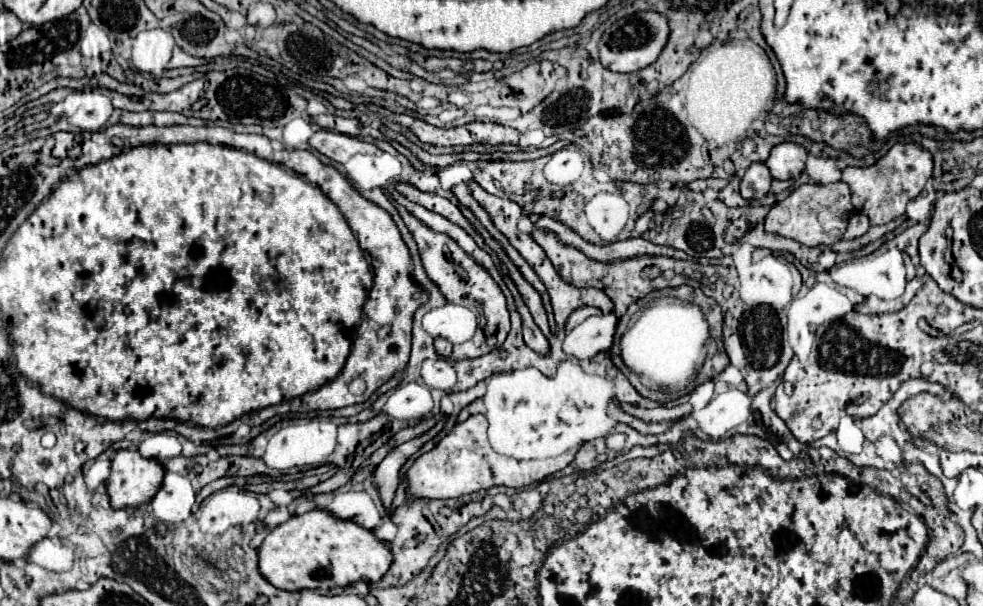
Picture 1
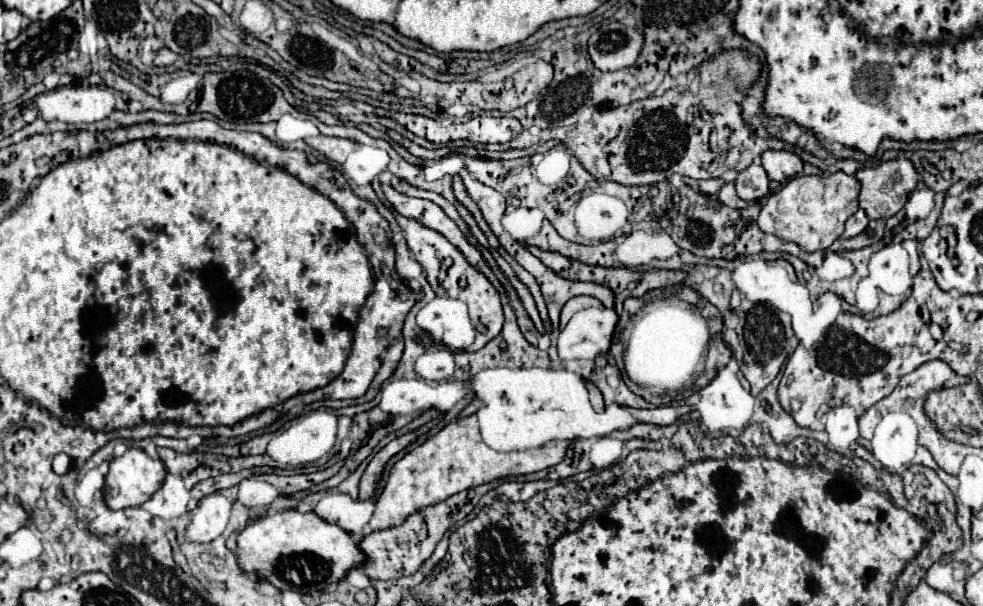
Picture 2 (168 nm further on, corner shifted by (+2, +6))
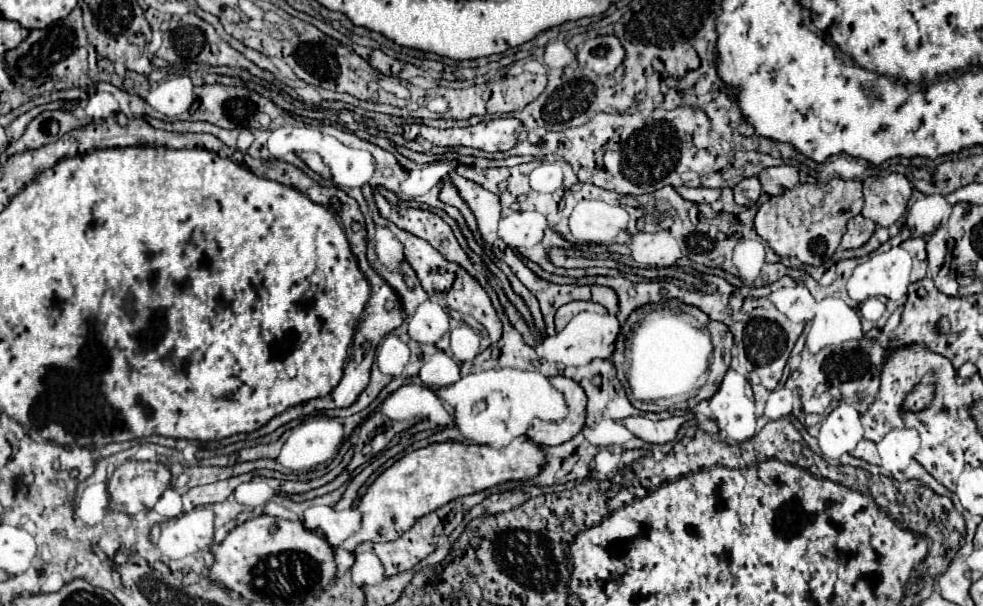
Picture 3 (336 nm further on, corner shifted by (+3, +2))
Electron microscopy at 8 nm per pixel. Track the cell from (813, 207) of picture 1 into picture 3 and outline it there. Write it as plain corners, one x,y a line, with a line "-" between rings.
831,179
825,185
797,185
779,197
769,197
755,215
757,233
781,257
797,257
805,265
829,261
841,243
847,221
863,209
861,181

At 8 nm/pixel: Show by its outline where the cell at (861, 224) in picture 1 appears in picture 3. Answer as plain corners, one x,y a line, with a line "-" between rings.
863,215
853,217
847,225
847,233
841,239
841,249
855,249
855,247
865,245
875,233
875,229
877,229
877,223
865,219

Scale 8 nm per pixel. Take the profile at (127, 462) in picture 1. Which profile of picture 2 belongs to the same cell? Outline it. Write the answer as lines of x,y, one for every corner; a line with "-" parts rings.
130,447
122,457
114,457
110,461
110,471
106,475
106,487
104,487
106,505
110,509
138,507
154,495
154,491
162,485
164,477
166,477
166,467
162,465
160,459
152,459
142,449

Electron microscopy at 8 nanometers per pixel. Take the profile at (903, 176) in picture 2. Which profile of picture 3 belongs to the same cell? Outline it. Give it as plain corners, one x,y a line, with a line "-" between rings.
891,173
887,177
869,177
863,181
865,207
861,215
881,227
889,227
903,217
911,193
913,189
905,175

